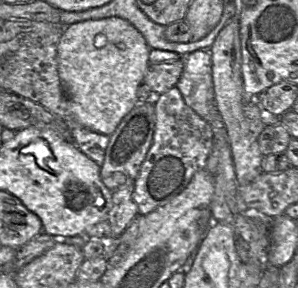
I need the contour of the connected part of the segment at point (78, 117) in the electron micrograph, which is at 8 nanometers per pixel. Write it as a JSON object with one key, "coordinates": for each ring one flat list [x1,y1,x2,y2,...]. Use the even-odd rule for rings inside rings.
{"coordinates":[[120,17,64,27,57,49,58,74,74,120,91,131,111,135,137,103,136,92,143,83,150,50,142,34]]}

